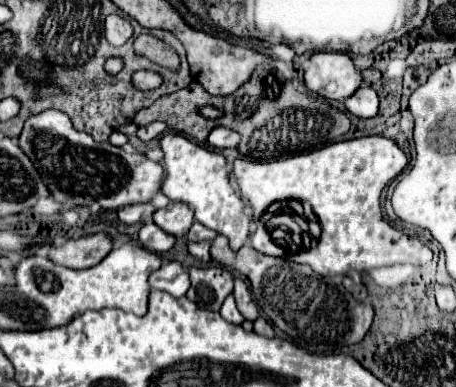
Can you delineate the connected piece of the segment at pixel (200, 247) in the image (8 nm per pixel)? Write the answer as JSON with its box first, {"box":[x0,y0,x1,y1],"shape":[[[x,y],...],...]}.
{"box":[188,241,210,263],"shape":[[[208,241],[188,243],[188,251],[190,251],[190,255],[194,255],[194,257],[196,257],[198,261],[202,261],[202,263],[208,263],[208,261],[210,261],[208,249],[210,249],[210,243],[208,243]]]}

